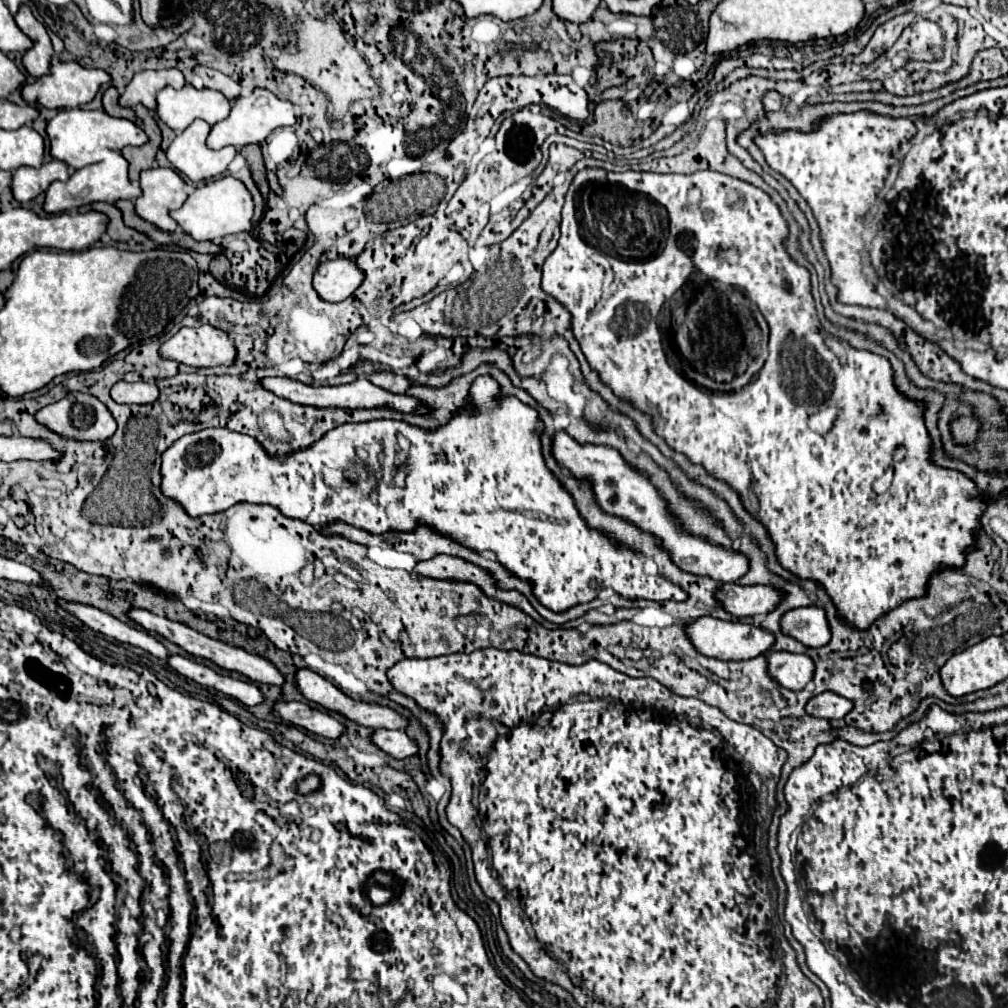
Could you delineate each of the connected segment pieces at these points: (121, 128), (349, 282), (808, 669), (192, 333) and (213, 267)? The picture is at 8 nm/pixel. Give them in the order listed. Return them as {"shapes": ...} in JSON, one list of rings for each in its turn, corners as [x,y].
{"shapes":[[[[62,109],[62,111],[58,111],[58,115],[48,123],[46,133],[50,139],[50,155],[58,161],[68,163],[74,169],[86,167],[90,163],[100,163],[104,157],[108,157],[108,151],[118,151],[122,155],[121,150],[124,147],[128,147],[128,145],[138,147],[138,145],[144,145],[148,141],[146,133],[140,127],[136,127],[132,121],[110,117],[106,111],[86,111],[86,109]]],[[[336,259],[322,263],[314,273],[314,291],[320,299],[338,303],[348,299],[362,283],[364,275],[350,259]]],[[[768,653],[768,675],[780,685],[790,691],[802,691],[814,675],[814,663],[808,655],[796,653]]],[[[200,325],[196,329],[182,327],[172,339],[160,347],[162,359],[172,359],[190,367],[232,365],[238,349],[222,329]]],[[[220,253],[220,255],[216,255],[216,257],[212,259],[212,263],[210,263],[210,273],[212,273],[214,279],[224,281],[224,275],[226,275],[228,267],[230,267],[230,261]]]]}

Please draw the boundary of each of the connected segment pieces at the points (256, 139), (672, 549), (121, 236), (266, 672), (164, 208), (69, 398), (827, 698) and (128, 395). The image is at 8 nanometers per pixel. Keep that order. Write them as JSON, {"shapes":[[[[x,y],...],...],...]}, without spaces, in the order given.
{"shapes":[[[[254,89],[252,95],[238,97],[232,101],[230,115],[212,127],[212,131],[208,135],[208,147],[222,149],[226,145],[232,145],[232,147],[240,149],[250,143],[262,143],[276,127],[294,125],[294,123],[296,123],[296,115],[294,115],[294,107],[290,101],[278,99],[268,89]]],[[[556,431],[552,435],[552,457],[562,469],[568,469],[578,481],[588,481],[592,485],[594,499],[604,513],[610,513],[628,523],[634,523],[640,531],[656,537],[660,541],[660,547],[672,557],[678,569],[692,575],[710,577],[720,583],[734,583],[748,571],[746,557],[738,553],[730,553],[722,547],[710,545],[688,533],[682,533],[678,525],[672,521],[672,517],[666,513],[666,505],[660,499],[654,485],[638,471],[628,467],[618,451],[602,445],[580,445],[572,437],[568,437],[568,433]]],[[[94,203],[92,209],[102,211],[102,213],[106,213],[106,215],[110,217],[108,235],[110,235],[114,241],[136,241],[136,243],[146,241],[146,237],[144,237],[142,233],[138,233],[138,231],[134,231],[134,229],[130,229],[130,227],[124,225],[122,215],[120,215],[120,211],[118,211],[114,205],[110,205],[110,203]]],[[[130,609],[126,615],[128,615],[134,623],[138,623],[140,627],[144,627],[146,631],[156,633],[156,635],[160,635],[160,637],[164,637],[164,639],[168,639],[170,643],[174,643],[174,645],[182,647],[190,657],[198,657],[198,659],[212,661],[212,663],[214,663],[214,665],[218,665],[220,669],[236,671],[236,673],[240,673],[240,675],[248,677],[250,681],[254,681],[254,683],[270,683],[270,685],[282,685],[282,683],[284,683],[282,673],[280,673],[280,671],[278,671],[270,661],[266,661],[264,657],[258,657],[258,655],[246,653],[244,649],[240,649],[240,647],[232,647],[232,645],[222,643],[222,641],[218,641],[218,639],[210,639],[210,637],[206,637],[206,635],[202,635],[202,633],[198,633],[198,631],[190,629],[190,627],[188,627],[188,625],[184,625],[184,623],[170,621],[170,619],[166,619],[166,617],[160,617],[160,615],[150,613],[150,611],[146,611],[146,609]]],[[[152,167],[142,173],[140,187],[142,195],[134,201],[136,213],[160,227],[162,231],[176,231],[176,221],[170,217],[172,209],[178,209],[186,201],[184,191],[184,179],[174,169],[164,167]]],[[[70,393],[64,399],[60,399],[58,403],[46,405],[44,409],[40,409],[34,415],[34,419],[42,427],[54,431],[56,435],[60,435],[64,439],[76,439],[76,441],[106,441],[116,431],[116,421],[112,419],[112,415],[104,407],[104,403],[100,403],[96,397],[84,395],[84,393]]],[[[820,693],[814,695],[808,703],[806,703],[806,713],[812,717],[822,717],[822,719],[842,719],[850,709],[852,709],[852,701],[836,695],[836,693]]],[[[120,381],[112,387],[110,397],[116,403],[126,405],[148,405],[158,399],[158,387],[154,383],[126,383]]]]}

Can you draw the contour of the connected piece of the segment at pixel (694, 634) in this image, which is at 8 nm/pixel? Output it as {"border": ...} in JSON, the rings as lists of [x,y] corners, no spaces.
{"border":[[[714,617],[692,619],[686,625],[686,635],[692,641],[696,651],[700,651],[706,657],[720,659],[720,661],[752,659],[752,657],[766,653],[774,643],[774,637],[768,631],[764,631],[756,625],[744,625],[744,623],[738,623],[738,621],[720,621],[720,619],[714,619]]]}

